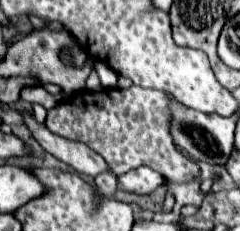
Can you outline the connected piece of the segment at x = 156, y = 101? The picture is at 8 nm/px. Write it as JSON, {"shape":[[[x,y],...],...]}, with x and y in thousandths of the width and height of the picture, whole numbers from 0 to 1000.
{"shape":[[[550,372],[525,390],[350,390],[300,407],[258,450],[200,476],[192,554],[258,597],[367,623],[442,693],[483,762],[575,719],[625,719],[692,779],[792,788],[800,771],[825,771],[833,736],[783,675],[742,658],[700,563],[700,511],[708,485],[683,398]]]}

